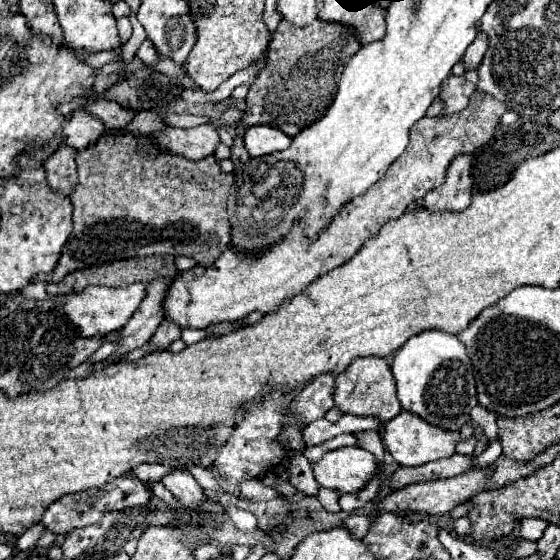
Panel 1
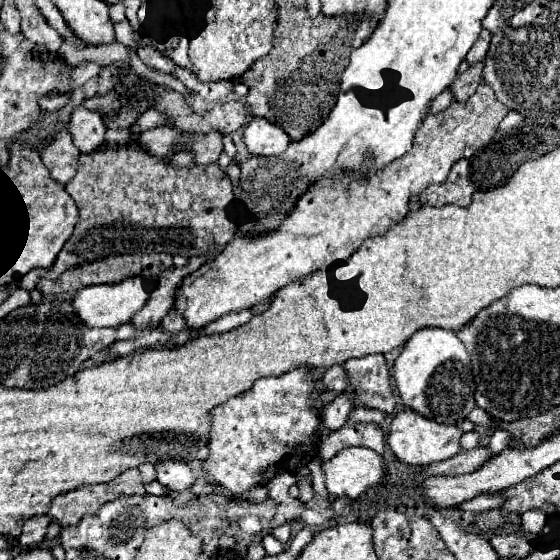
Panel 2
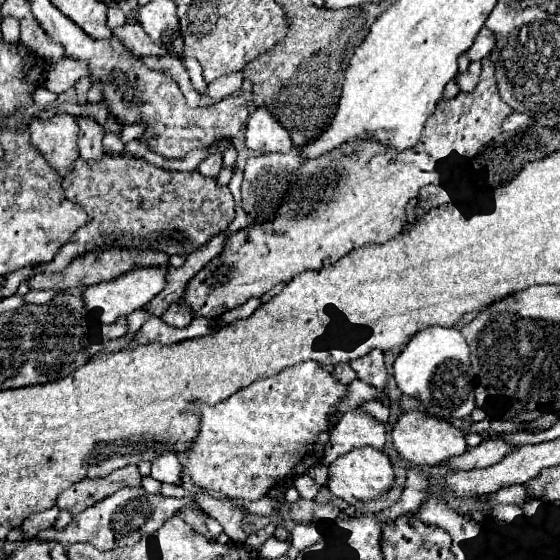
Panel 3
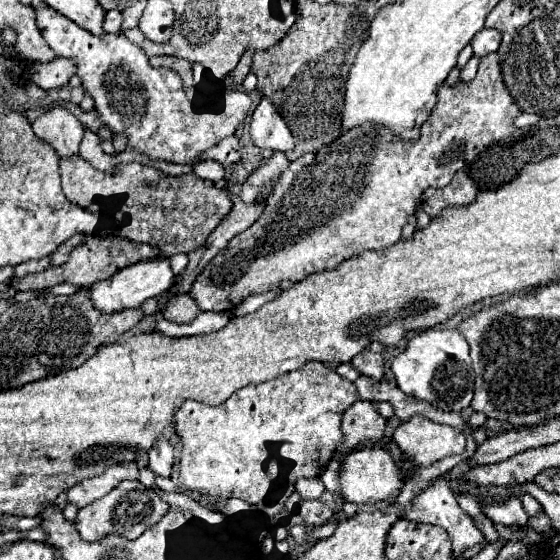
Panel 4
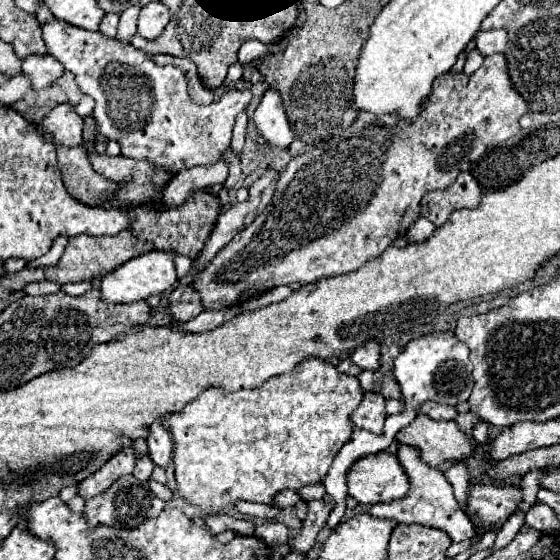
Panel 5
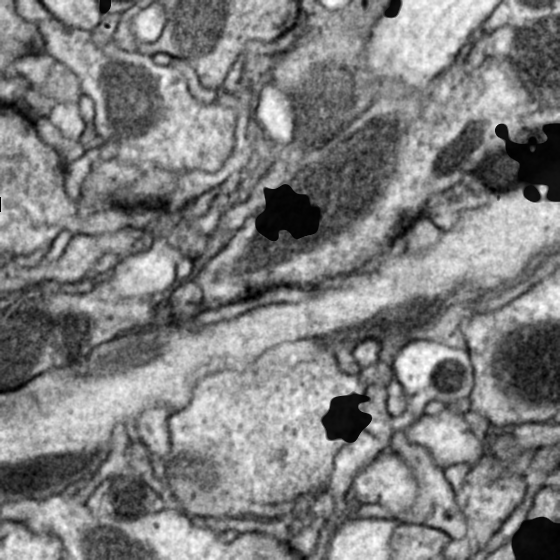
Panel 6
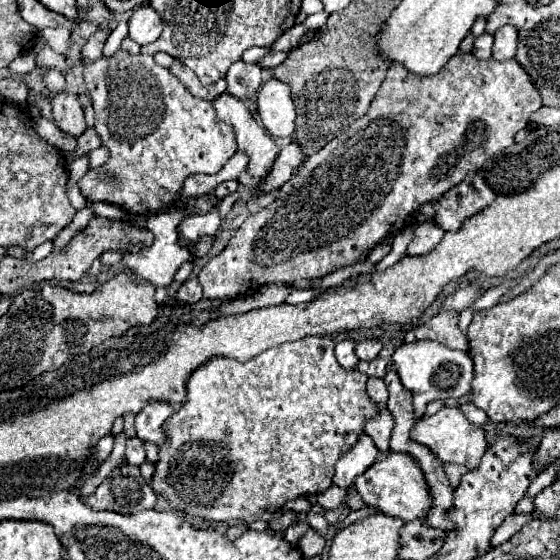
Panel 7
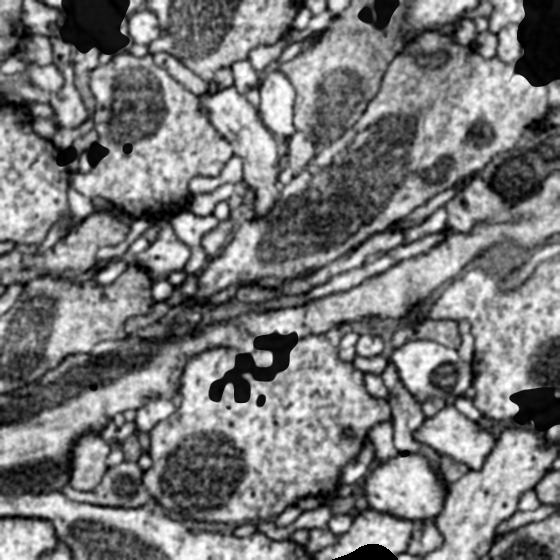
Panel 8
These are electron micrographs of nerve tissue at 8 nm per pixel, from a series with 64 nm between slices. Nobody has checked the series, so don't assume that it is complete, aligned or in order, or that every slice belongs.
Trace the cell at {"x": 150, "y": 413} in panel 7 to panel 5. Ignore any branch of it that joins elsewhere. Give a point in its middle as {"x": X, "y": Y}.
{"x": 161, "y": 447}

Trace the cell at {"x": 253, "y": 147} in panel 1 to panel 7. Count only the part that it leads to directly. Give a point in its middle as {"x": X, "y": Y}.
{"x": 276, "y": 109}

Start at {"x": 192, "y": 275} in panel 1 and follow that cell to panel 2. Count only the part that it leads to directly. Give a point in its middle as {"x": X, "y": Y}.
{"x": 331, "y": 221}

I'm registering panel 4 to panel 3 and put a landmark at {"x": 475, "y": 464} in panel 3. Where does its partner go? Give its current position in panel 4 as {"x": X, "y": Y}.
{"x": 475, "y": 464}

